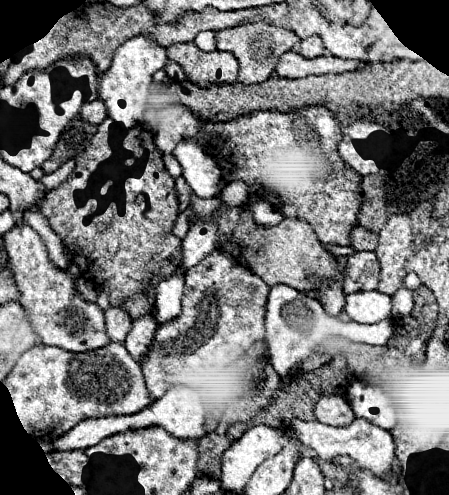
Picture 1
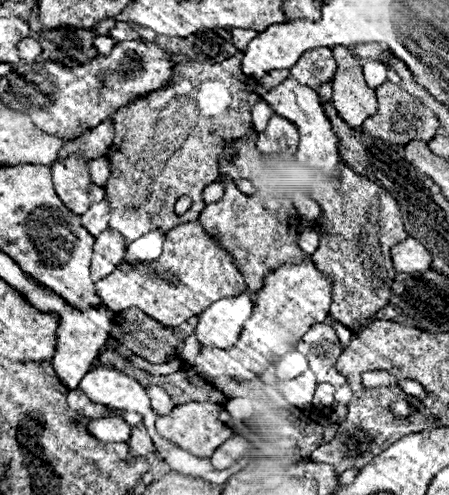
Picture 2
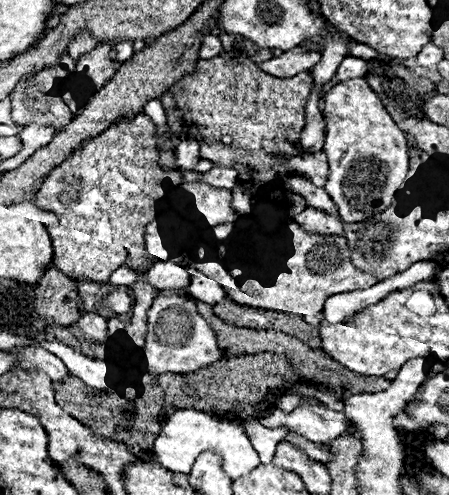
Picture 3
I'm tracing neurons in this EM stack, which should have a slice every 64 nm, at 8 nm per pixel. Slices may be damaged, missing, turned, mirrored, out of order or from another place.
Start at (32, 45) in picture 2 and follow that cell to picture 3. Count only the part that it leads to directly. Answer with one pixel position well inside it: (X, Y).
(429, 54)

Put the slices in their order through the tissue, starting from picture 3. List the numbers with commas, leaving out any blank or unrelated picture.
3, 1, 2

